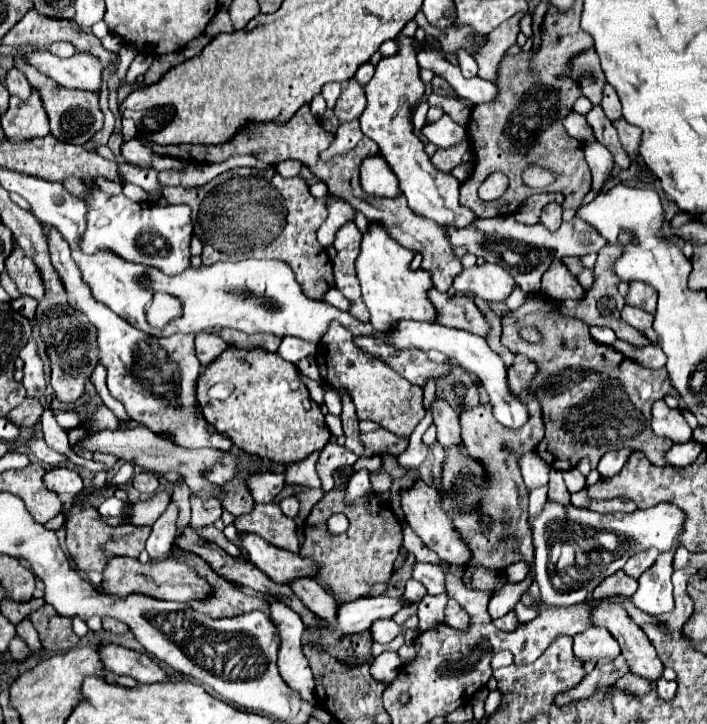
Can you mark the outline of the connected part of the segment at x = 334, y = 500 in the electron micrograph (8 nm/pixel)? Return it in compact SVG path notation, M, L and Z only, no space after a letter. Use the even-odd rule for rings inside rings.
M339 467L337 471L341 473L343 489L333 489L327 493L305 519L305 543L301 547L301 557L311 557L313 561L321 563L321 569L315 577L317 583L331 587L337 599L353 601L365 597L371 585L389 581L393 563L403 545L403 527L395 519L391 505L387 505L377 493L367 493L353 503L343 503L345 487L353 475L353 467ZM335 513L343 513L349 519L349 529L341 535L327 531L327 519Z

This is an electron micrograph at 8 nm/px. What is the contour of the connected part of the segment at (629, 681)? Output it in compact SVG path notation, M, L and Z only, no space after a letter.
M627 673L625 677L621 677L621 679L615 683L615 687L625 689L625 691L637 695L637 697L647 695L647 693L651 693L651 689L653 689L653 687L649 687L649 681L647 681L647 679L641 679L639 675L633 675L633 673Z

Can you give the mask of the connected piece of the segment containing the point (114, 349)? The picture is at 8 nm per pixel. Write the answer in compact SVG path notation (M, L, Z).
M41 223L41 227L49 241L51 263L67 291L69 307L85 313L89 323L97 327L99 363L107 369L107 387L111 395L125 405L129 417L151 429L155 435L169 437L175 445L185 449L213 447L227 451L229 447L233 447L233 443L229 443L229 439L225 439L221 433L209 433L207 421L197 415L195 383L203 365L195 357L195 335L171 335L157 339L125 323L125 319L93 299L89 287L85 287L85 281L81 279L81 271L77 271L77 263L73 263L69 245L61 237L61 233L45 223Z

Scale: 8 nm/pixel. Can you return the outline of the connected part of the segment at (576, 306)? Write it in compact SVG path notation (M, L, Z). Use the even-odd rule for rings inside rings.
M605 245L599 251L597 263L595 263L595 285L593 289L585 291L585 297L581 301L559 301L557 305L561 307L563 315L569 317L577 317L581 321L585 321L587 325L603 325L603 327L611 327L617 335L617 339L631 343L635 347L645 347L649 345L649 339L645 339L645 335L641 335L639 331L635 331L635 327L629 327L625 321L621 321L621 307L623 307L623 297L617 291L617 285L621 283L621 279L617 279L617 275L613 275L613 259L617 259L617 255L621 255L621 251L617 251L617 247L609 247Z

